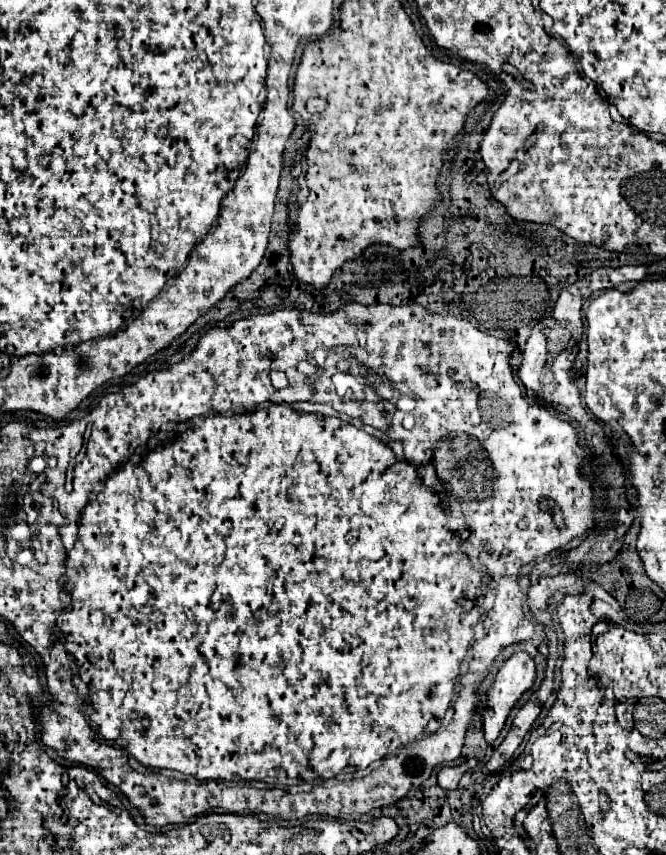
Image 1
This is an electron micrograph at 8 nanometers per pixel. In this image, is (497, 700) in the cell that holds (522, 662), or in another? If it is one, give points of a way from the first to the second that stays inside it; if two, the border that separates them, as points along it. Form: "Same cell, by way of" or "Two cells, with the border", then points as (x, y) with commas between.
Same cell, by way of (499, 700)

